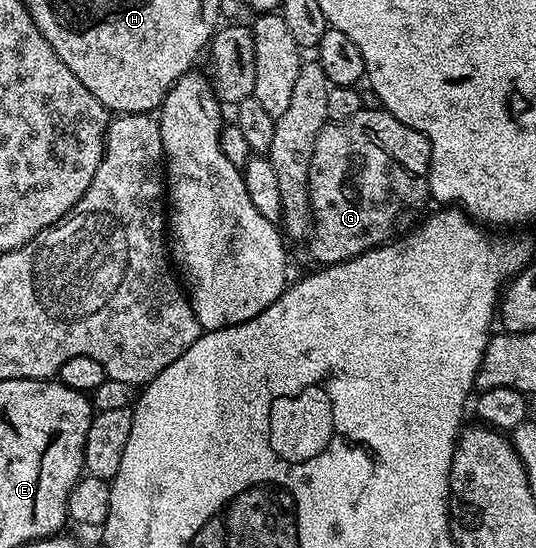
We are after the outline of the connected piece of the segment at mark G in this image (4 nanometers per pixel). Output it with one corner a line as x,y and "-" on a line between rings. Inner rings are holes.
365,107
358,114
354,114
354,118
333,120
325,124
318,134
318,142
314,142
314,158
310,158
308,179
312,231
306,241
306,247
309,254
317,260
317,265
341,264
407,233
421,219
425,211
424,203
429,203
429,170
428,139
418,130
398,122
398,118
379,107

